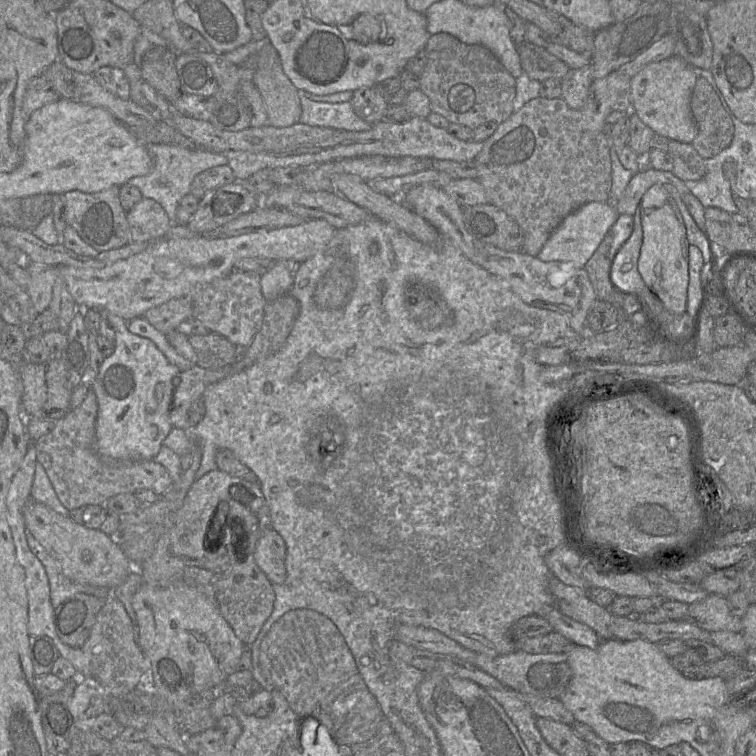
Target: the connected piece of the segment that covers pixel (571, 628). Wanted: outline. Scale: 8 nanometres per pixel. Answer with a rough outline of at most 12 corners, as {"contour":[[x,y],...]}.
{"contour":[[556,606],[543,616],[570,642],[595,649],[601,637]]}

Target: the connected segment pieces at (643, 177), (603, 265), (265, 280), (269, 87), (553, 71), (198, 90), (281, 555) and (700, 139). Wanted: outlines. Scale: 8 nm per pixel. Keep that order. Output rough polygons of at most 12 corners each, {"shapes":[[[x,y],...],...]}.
{"shapes":[[[649,168],[628,183],[616,203],[620,214],[634,216],[639,201],[657,179],[670,179],[672,172]],[[610,229],[584,267],[598,300],[614,289]],[[273,262],[260,276],[267,301],[290,292],[294,263]],[[269,40],[260,43],[253,82],[268,125],[302,112],[298,89]],[[518,45],[523,72],[541,83],[570,70],[545,48]],[[179,53],[176,69],[183,94],[214,96],[211,67]],[[265,529],[254,557],[273,584],[286,580],[287,548]],[[698,77],[690,107],[703,159],[728,148],[734,124],[711,84]]]}

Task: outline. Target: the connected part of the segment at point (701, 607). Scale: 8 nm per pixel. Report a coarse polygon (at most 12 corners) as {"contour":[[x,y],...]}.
{"contour":[[726,597],[689,604],[686,619],[709,632],[742,632]]}

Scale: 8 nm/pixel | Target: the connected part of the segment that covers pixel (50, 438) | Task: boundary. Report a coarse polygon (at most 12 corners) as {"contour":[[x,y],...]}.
{"contour":[[97,398],[34,442],[60,502],[104,506],[174,484],[152,460],[105,460]]}

